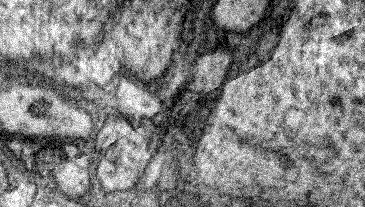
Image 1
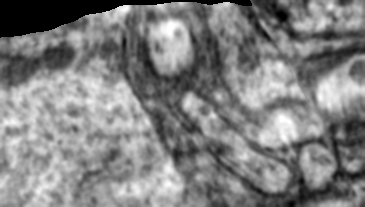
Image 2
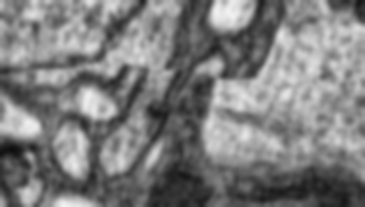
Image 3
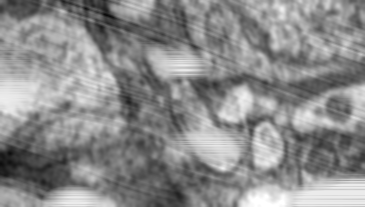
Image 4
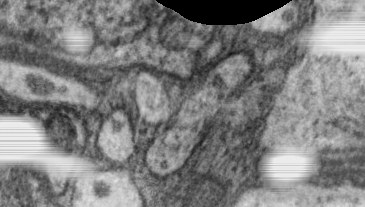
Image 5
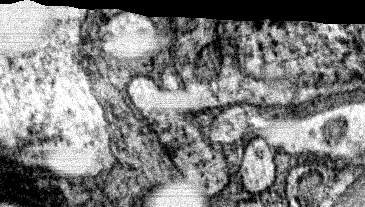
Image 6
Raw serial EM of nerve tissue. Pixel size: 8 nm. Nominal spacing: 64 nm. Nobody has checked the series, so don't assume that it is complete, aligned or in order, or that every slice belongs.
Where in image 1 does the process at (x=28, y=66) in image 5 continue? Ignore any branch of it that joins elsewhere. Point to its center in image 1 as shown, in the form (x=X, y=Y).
(x=26, y=113)

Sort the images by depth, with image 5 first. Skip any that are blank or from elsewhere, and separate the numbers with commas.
5, 6, 4, 2, 3, 1

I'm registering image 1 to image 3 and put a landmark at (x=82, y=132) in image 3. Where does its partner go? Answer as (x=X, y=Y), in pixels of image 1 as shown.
(x=127, y=123)

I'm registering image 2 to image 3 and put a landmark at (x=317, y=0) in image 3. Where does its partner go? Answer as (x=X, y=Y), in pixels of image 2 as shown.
(x=83, y=53)

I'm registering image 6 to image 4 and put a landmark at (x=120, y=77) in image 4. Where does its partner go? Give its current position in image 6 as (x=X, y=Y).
(x=105, y=106)

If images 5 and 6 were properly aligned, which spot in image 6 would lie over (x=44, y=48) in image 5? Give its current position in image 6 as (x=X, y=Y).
(x=341, y=83)

